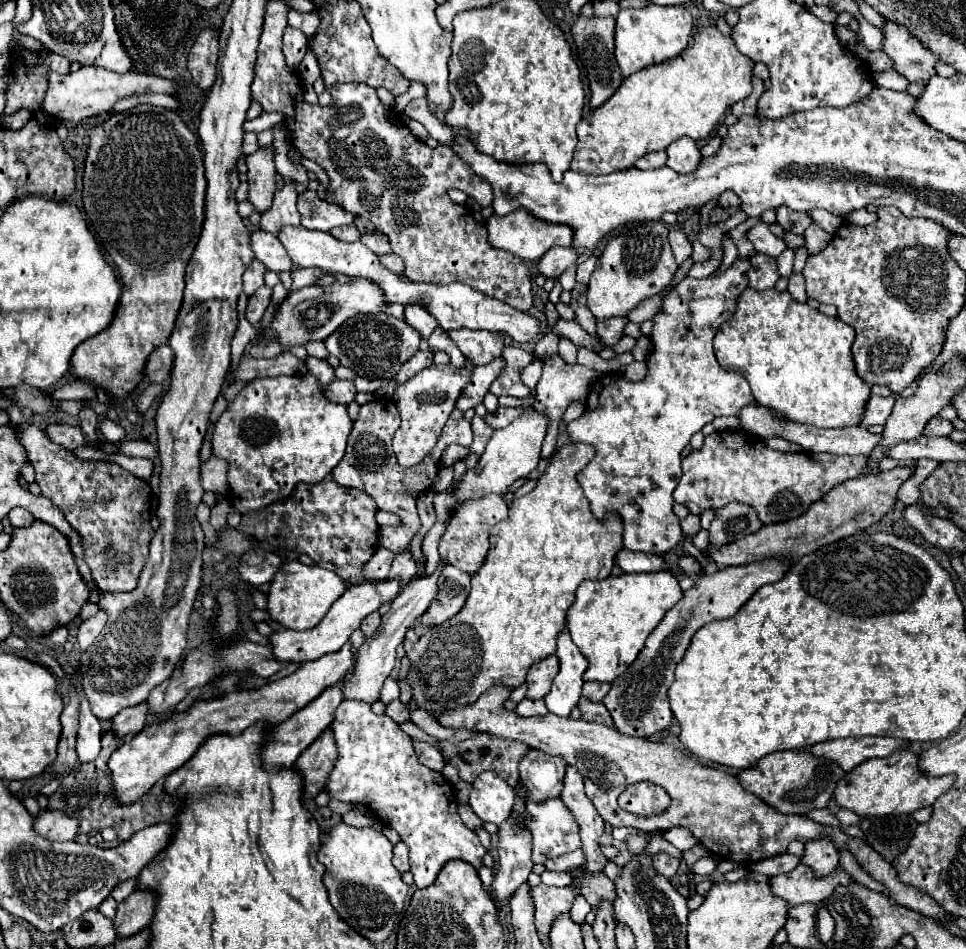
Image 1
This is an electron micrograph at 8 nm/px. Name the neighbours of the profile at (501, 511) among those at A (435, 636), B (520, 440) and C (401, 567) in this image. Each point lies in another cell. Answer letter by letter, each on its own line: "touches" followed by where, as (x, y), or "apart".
A: touches (488, 539)
B: touches (490, 493)
C: apart

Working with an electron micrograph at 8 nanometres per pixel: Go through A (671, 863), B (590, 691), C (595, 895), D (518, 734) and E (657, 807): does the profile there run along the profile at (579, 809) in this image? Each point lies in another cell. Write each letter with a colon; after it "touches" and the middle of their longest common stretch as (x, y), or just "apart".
A: apart
B: apart
C: touches (590, 871)
D: touches (585, 791)
E: apart

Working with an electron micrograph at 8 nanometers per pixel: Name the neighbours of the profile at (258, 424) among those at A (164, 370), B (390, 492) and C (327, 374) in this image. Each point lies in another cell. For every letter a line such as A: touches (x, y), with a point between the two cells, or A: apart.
A: apart
B: touches (344, 451)
C: touches (315, 378)

